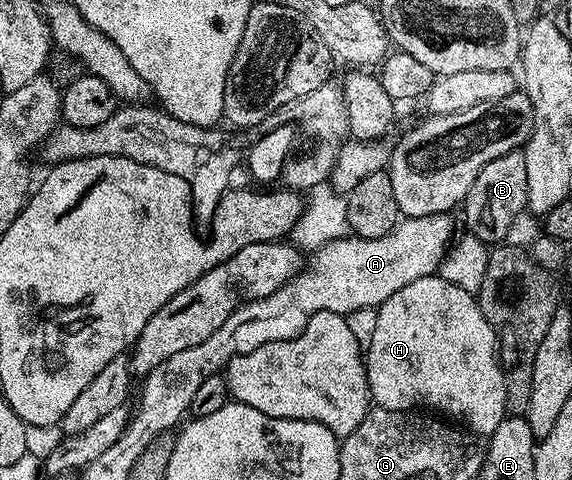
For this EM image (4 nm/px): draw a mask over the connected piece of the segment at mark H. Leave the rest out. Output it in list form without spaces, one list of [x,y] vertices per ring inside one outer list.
[[[432,276],[413,280],[413,284],[393,292],[376,314],[371,343],[365,346],[367,388],[376,407],[405,411],[426,408],[448,414],[443,416],[456,418],[451,420],[472,435],[482,436],[492,434],[508,417],[507,380],[497,353],[495,329],[485,320],[476,295]]]

